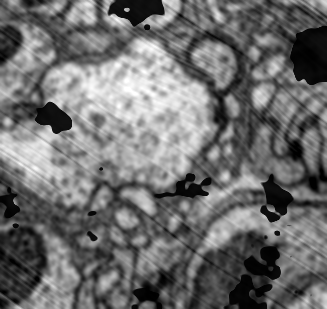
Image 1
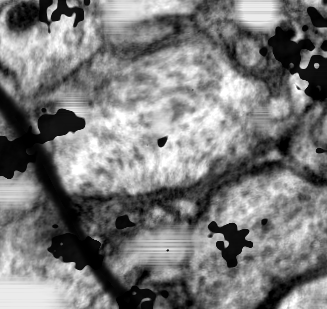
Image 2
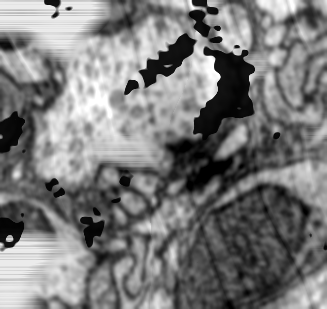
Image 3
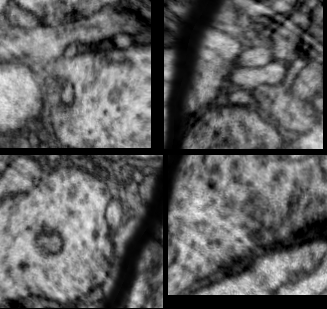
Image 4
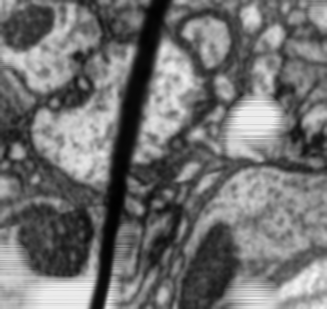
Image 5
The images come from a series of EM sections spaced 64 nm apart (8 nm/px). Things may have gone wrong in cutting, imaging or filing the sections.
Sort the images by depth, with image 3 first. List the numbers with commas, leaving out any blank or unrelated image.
3, 1, 5, 2, 4

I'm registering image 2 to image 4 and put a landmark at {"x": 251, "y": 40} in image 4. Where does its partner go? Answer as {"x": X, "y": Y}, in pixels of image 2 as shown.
{"x": 276, "y": 85}

